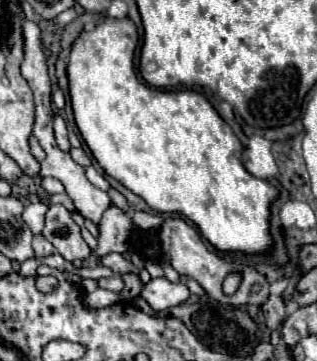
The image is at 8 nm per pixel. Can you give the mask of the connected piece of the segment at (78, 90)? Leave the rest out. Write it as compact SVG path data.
M104 17L94 31L80 31L72 43L66 75L70 103L78 131L90 147L98 165L126 189L140 195L154 211L182 213L192 219L200 233L222 251L246 251L262 253L272 245L268 233L270 203L278 197L278 189L264 179L250 175L242 161L242 145L228 123L216 113L216 109L196 91L162 91L148 89L140 83L132 69L134 49L138 45L138 31L130 17L114 19Z

